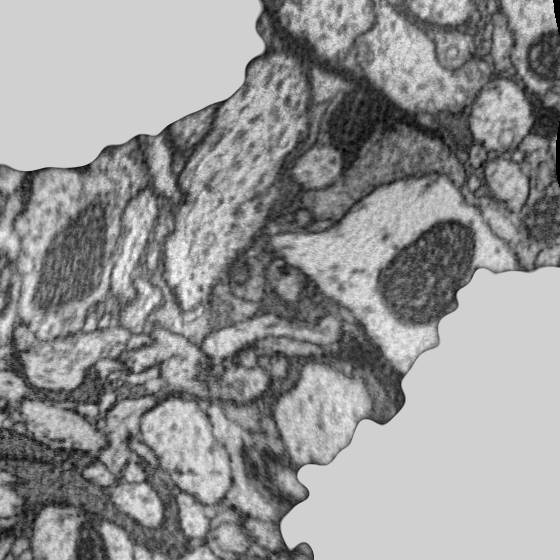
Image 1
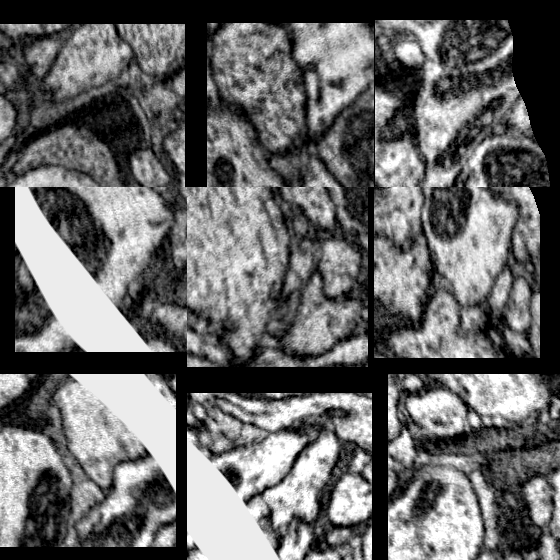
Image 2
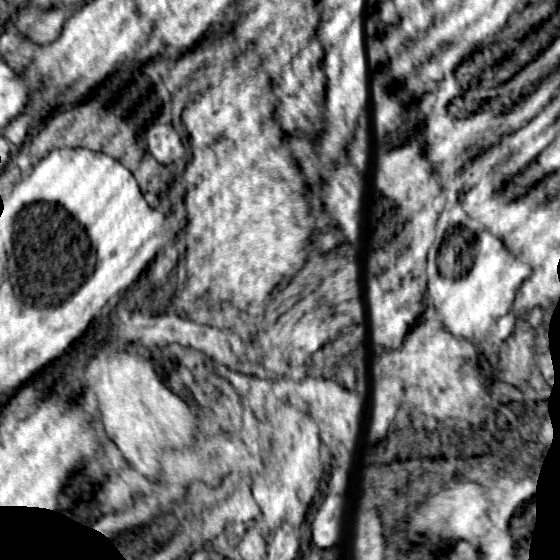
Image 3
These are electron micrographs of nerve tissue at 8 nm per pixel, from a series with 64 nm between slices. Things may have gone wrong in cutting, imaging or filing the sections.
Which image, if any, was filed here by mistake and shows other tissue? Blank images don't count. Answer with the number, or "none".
none

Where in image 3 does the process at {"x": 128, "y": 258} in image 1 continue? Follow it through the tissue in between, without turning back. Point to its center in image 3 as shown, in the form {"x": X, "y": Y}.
{"x": 352, "y": 199}

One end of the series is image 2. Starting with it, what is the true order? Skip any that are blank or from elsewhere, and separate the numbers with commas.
2, 3, 1

